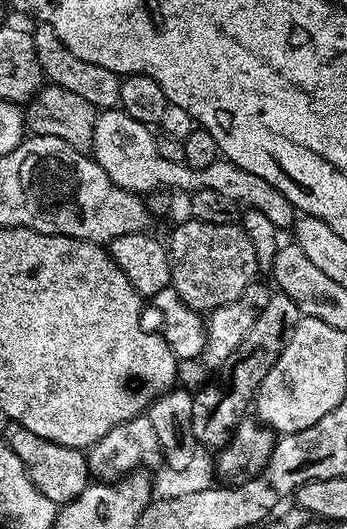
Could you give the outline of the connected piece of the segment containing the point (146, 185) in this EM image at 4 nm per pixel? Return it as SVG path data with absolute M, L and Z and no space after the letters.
M105 109L98 114L93 130L91 155L115 185L138 193L157 193L162 189L192 193L211 189L215 193L223 193L223 197L238 205L254 211L259 209L259 197L255 195L255 173L247 173L247 169L230 163L224 157L219 157L206 167L191 167L186 162L167 161L167 157L162 157L159 153L155 135L149 131L152 130L146 124L135 121L135 117L126 111Z

